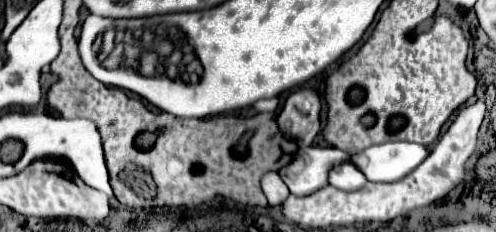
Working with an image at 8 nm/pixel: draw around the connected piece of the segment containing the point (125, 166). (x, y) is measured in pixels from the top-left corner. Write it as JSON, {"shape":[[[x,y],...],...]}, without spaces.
{"shape":[[[62,49],[60,55],[50,65],[58,81],[52,91],[50,105],[64,117],[88,117],[94,119],[104,143],[104,157],[110,171],[110,183],[116,199],[126,207],[196,207],[212,201],[216,195],[224,195],[242,205],[270,207],[266,195],[260,189],[260,179],[268,171],[280,171],[284,161],[282,131],[276,123],[274,113],[260,113],[256,117],[210,117],[210,119],[180,119],[168,113],[152,113],[140,99],[128,97],[118,87],[106,87],[96,81],[84,69],[82,81],[82,61],[78,49]]]}

